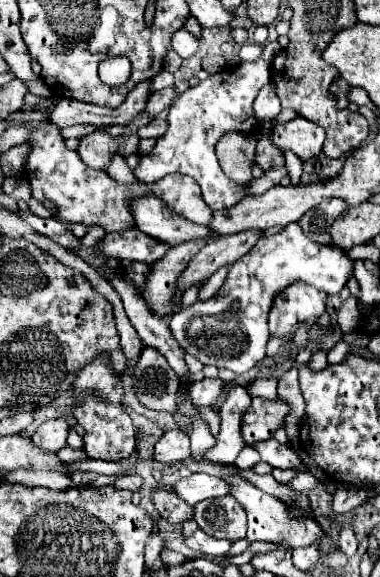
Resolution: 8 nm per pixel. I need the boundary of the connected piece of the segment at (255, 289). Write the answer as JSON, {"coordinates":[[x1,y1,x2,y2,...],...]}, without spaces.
{"coordinates":[[293,222,279,234,263,236,249,254,233,264,225,284,211,300,197,300,193,306,177,310,171,316,169,326,179,346,203,364,245,374,265,358,265,346,269,342,269,300,273,300,273,292,277,292,277,288,285,288,285,284,293,284,293,280,301,280,333,296,343,290,351,276,353,260,341,248,309,240,301,226]]}

